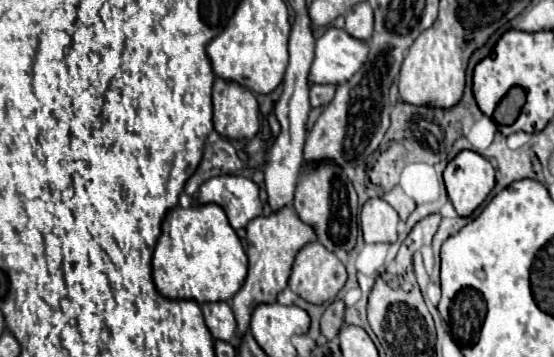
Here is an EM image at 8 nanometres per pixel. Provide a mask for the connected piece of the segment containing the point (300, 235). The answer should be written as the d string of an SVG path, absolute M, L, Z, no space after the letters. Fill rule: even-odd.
M284 206L270 216L258 216L246 226L246 256L248 256L248 276L242 288L232 298L232 310L238 322L238 336L248 330L250 314L258 304L274 302L276 296L286 288L294 256L308 242L316 240L316 230L310 224L304 224L292 206ZM250 228L250 232L248 232Z

